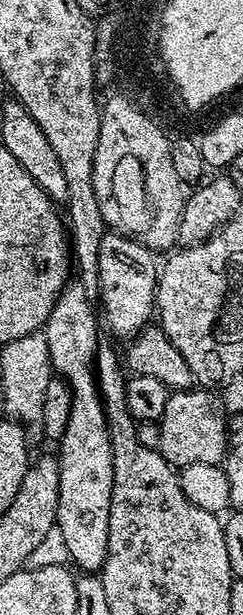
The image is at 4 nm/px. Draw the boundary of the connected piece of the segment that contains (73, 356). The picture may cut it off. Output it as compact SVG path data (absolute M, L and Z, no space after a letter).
M80 280L66 282L59 300L55 300L55 308L51 308L51 316L47 316L43 333L53 373L69 385L71 392L71 416L67 416L67 428L59 440L61 454L56 455L59 504L55 530L58 535L61 533L70 560L81 572L100 571L105 562L113 487L113 445L97 380L97 326L99 330L94 299L83 289Z

